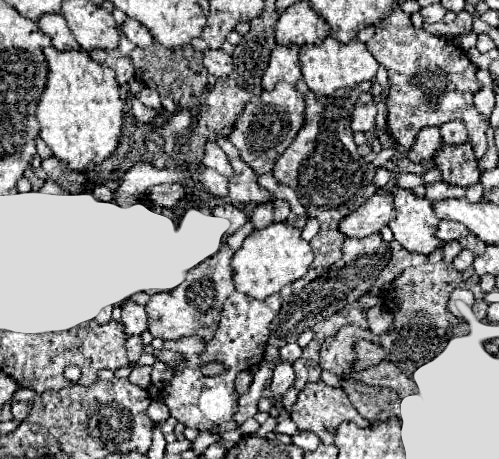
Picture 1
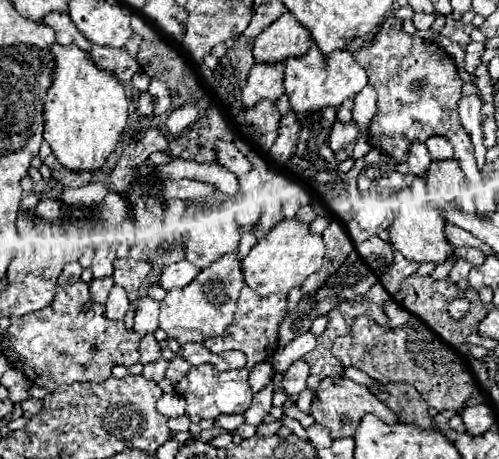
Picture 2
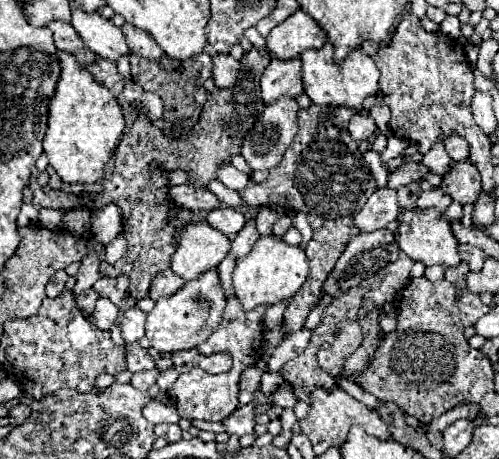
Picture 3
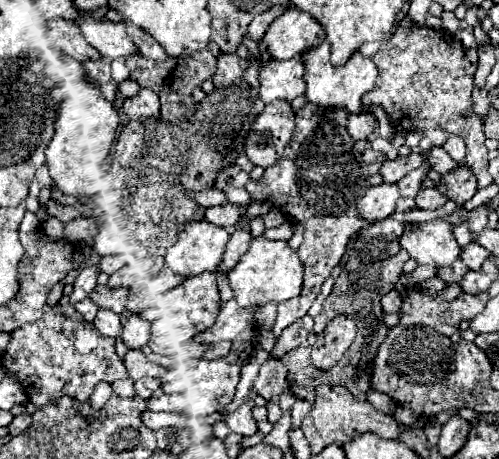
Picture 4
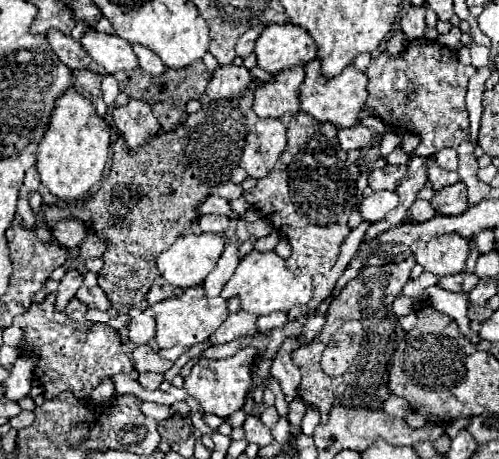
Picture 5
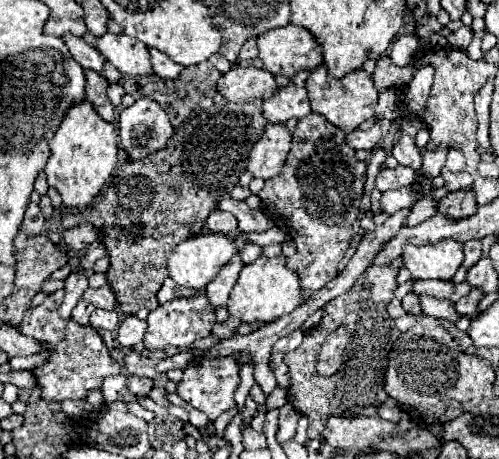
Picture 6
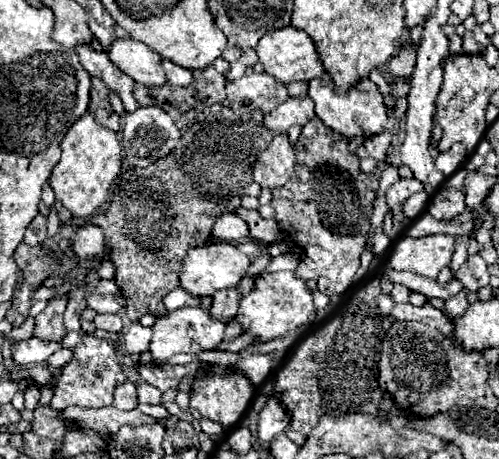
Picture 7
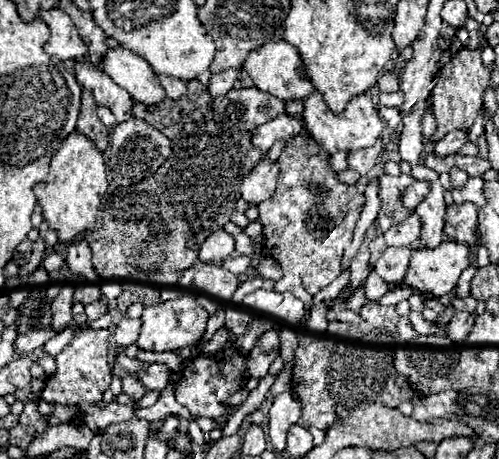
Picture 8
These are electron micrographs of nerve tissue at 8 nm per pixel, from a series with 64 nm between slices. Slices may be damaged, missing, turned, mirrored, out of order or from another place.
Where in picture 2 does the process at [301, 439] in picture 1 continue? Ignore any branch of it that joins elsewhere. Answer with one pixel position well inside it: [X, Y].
[319, 436]

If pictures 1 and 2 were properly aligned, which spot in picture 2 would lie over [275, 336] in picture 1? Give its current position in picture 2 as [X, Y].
[288, 330]

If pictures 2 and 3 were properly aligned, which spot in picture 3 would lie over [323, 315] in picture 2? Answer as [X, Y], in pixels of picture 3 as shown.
[311, 320]

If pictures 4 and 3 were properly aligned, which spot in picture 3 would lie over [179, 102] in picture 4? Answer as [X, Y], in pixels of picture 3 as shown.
[181, 108]

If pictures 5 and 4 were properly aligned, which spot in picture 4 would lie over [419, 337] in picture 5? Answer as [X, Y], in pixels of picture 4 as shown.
[408, 333]

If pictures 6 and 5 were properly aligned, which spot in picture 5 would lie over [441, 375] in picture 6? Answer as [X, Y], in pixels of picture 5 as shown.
[450, 373]

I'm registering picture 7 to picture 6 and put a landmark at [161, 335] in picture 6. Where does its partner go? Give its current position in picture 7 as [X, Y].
[170, 341]

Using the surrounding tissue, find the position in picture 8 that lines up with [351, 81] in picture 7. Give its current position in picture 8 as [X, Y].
[344, 93]

